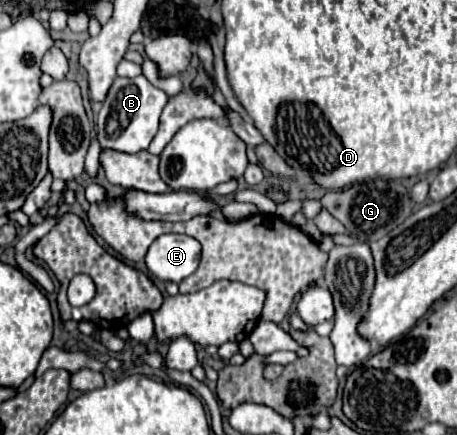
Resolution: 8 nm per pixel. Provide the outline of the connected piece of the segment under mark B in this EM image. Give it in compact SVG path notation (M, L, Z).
M146 76L116 78L98 112L96 132L102 148L118 150L124 154L136 154L140 150L146 150L150 138L154 138L154 134L158 132L158 118L162 114L162 106L166 104L166 98L168 94L152 86L146 80Z

